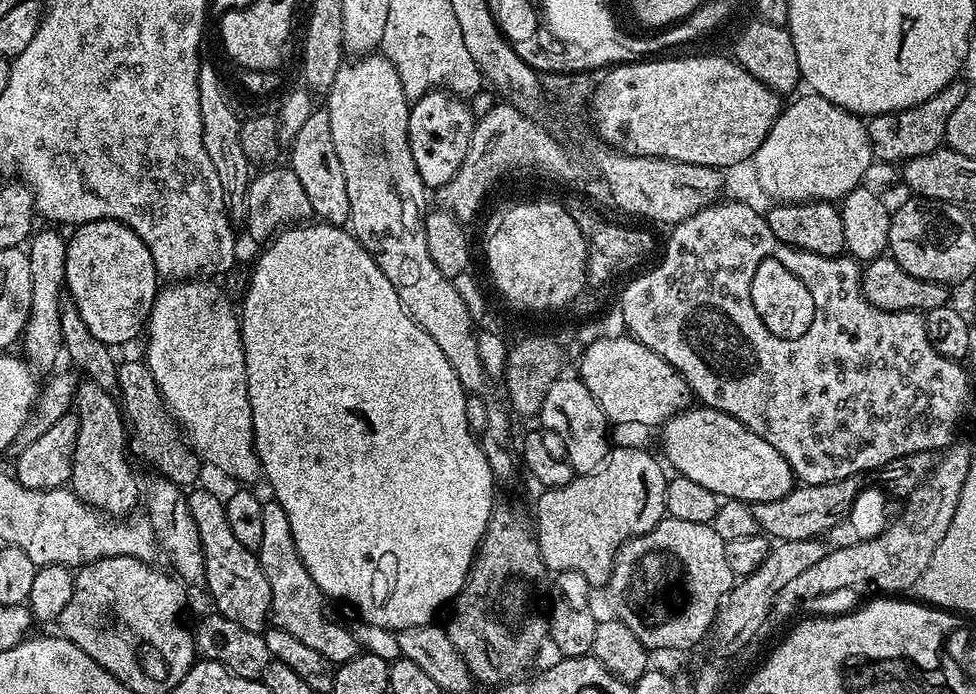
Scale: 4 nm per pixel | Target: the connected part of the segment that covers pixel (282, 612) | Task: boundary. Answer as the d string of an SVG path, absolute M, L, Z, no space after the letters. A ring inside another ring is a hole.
M275 502L264 504L262 510L262 546L258 553L260 565L266 574L266 582L270 582L270 598L272 611L270 620L273 625L286 634L294 634L306 646L318 650L334 666L350 662L350 658L359 656L362 649L354 634L347 627L335 624L324 609L326 597L320 591L314 578L310 578L310 570L302 562L298 550L294 546L294 534L290 530L290 518L286 518L286 510Z

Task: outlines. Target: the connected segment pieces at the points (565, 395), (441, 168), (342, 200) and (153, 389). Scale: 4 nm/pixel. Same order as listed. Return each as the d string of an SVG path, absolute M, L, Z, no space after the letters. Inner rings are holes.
M561 375L559 380L552 383L550 390L546 390L546 398L542 398L538 420L541 420L564 443L563 455L573 473L579 474L594 470L608 457L610 421L604 417L602 406L594 402L594 394L586 390L584 383L575 375L568 375Z
M437 90L428 92L415 101L408 110L408 141L410 154L414 154L414 166L422 178L425 189L439 190L458 174L458 166L470 150L470 138L476 129L474 113L461 97Z
M313 110L302 130L294 138L290 147L292 160L290 167L298 174L298 182L306 189L310 198L313 217L323 223L344 226L349 223L350 198L346 195L346 177L342 174L342 162L338 162L338 153L330 138L330 114L327 110Z
M132 360L129 364L121 363L117 370L117 388L118 403L123 411L124 419L130 425L130 432L136 435L136 452L148 464L153 464L157 468L159 475L168 479L170 482L179 486L192 486L197 483L196 475L202 469L202 461L191 447L186 443L181 429L172 418L171 412L164 404L164 399L160 396L158 386L150 374L147 363Z

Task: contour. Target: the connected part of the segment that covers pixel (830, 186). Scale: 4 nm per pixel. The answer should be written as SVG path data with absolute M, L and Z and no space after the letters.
M806 92L806 95L796 99L790 106L785 105L779 114L779 118L775 120L774 126L767 132L766 138L763 139L762 146L758 148L753 156L756 166L756 173L760 187L772 201L777 203L807 203L810 200L827 200L834 202L844 198L846 193L850 193L853 189L859 187L863 183L863 176L867 172L870 164L874 162L872 154L872 143L869 140L869 132L867 123L853 112L848 112L844 108L836 107L826 98L813 92Z

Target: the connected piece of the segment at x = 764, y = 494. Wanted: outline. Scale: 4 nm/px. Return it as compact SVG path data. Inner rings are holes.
M689 406L676 416L671 416L659 432L660 444L664 447L663 459L669 465L672 463L679 475L706 486L706 490L710 490L718 498L743 500L754 505L758 502L774 502L791 492L794 487L792 468L786 458L778 454L778 450L774 450L770 442L758 438L758 434L754 434L746 426L742 426L742 422L730 418L724 412L703 406Z

